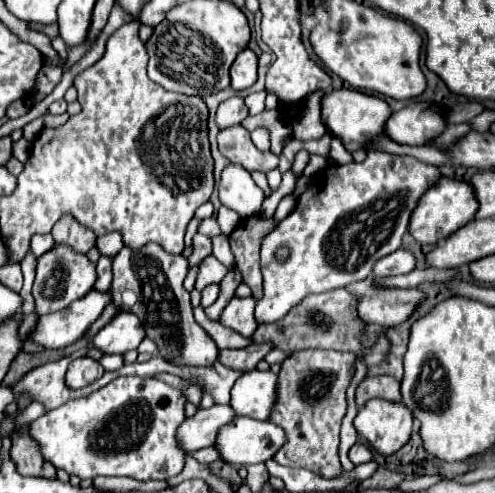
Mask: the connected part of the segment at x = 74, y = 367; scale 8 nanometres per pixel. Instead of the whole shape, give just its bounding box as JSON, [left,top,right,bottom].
[67,356,103,388]

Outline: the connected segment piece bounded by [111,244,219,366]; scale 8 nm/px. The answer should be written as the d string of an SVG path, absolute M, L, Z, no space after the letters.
M149 244L141 252L133 252L129 248L121 250L113 258L111 268L113 268L111 294L115 304L121 306L121 294L125 290L131 290L137 296L135 304L129 310L141 318L141 322L145 324L147 338L157 342L161 356L177 364L191 364L191 366L211 366L215 362L219 354L217 344L195 322L189 294L183 288L183 280L187 276L187 260L183 256L179 254L173 256L169 252L165 254L165 250L157 248L155 244Z

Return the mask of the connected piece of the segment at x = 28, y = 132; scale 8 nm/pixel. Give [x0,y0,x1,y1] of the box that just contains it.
[23,118,43,142]

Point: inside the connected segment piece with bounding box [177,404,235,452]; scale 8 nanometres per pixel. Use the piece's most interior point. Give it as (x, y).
(198, 432)

